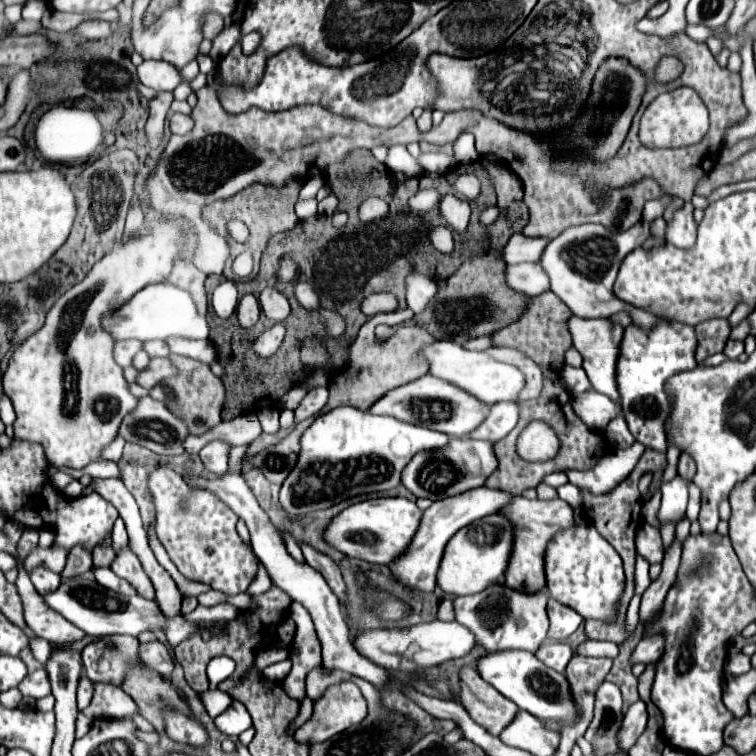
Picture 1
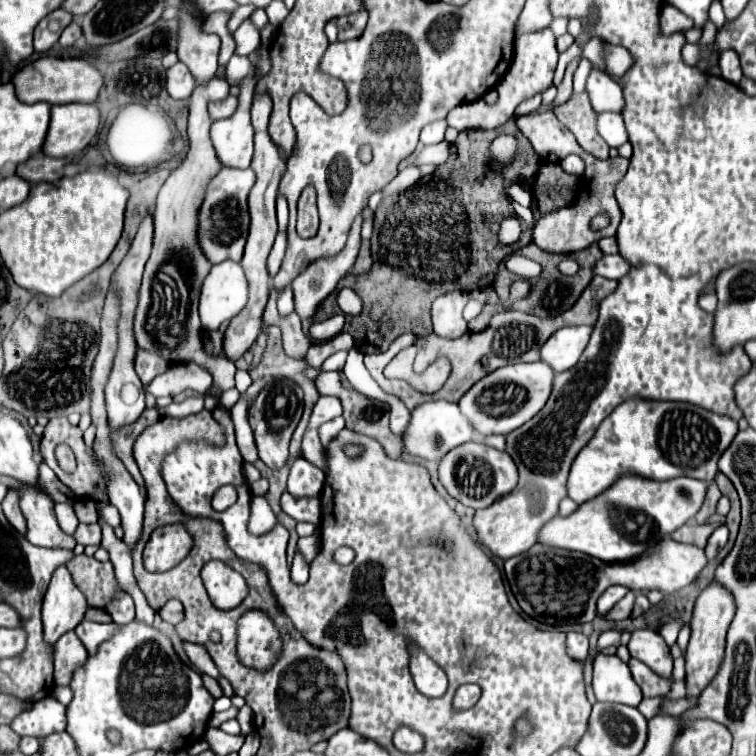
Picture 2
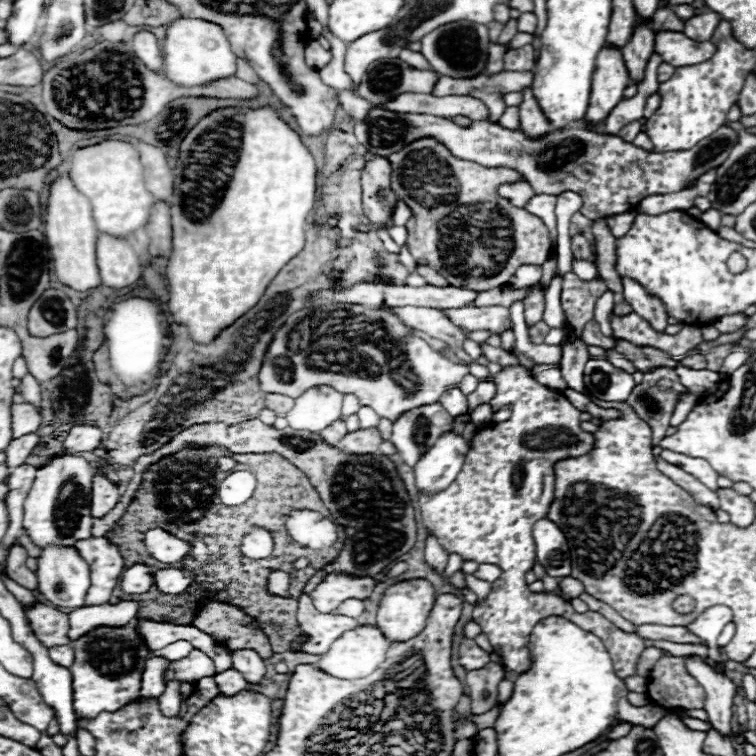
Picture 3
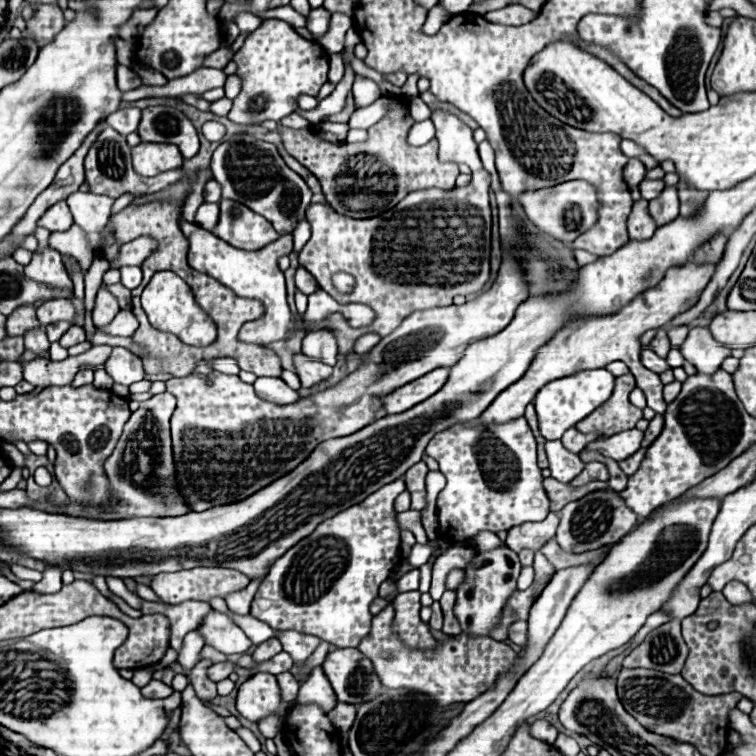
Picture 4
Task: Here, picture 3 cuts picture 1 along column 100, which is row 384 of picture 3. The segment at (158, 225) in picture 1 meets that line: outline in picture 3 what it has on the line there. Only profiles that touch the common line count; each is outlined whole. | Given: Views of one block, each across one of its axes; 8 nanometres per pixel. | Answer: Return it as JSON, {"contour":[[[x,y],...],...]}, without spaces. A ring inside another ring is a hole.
{"contour":[[[324,304],[302,308],[288,316],[284,326],[274,334],[274,340],[264,354],[258,382],[264,392],[284,394],[290,398],[298,398],[312,386],[326,384],[342,394],[356,394],[362,406],[372,406],[380,418],[394,422],[402,412],[438,402],[442,392],[458,386],[468,372],[470,370],[466,364],[454,364],[452,360],[434,352],[422,338],[416,338],[412,330],[388,310],[364,308],[360,304]]]}

